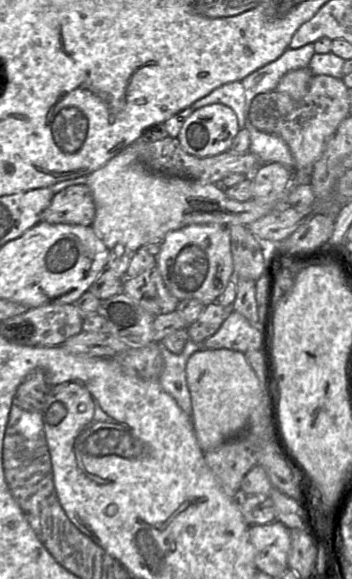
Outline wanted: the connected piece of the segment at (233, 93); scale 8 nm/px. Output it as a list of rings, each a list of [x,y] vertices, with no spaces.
[[[241,81],[225,84],[213,90],[207,96],[195,101],[191,107],[197,110],[206,105],[219,103],[230,107],[238,118],[239,129],[246,127],[245,122],[245,89]]]

